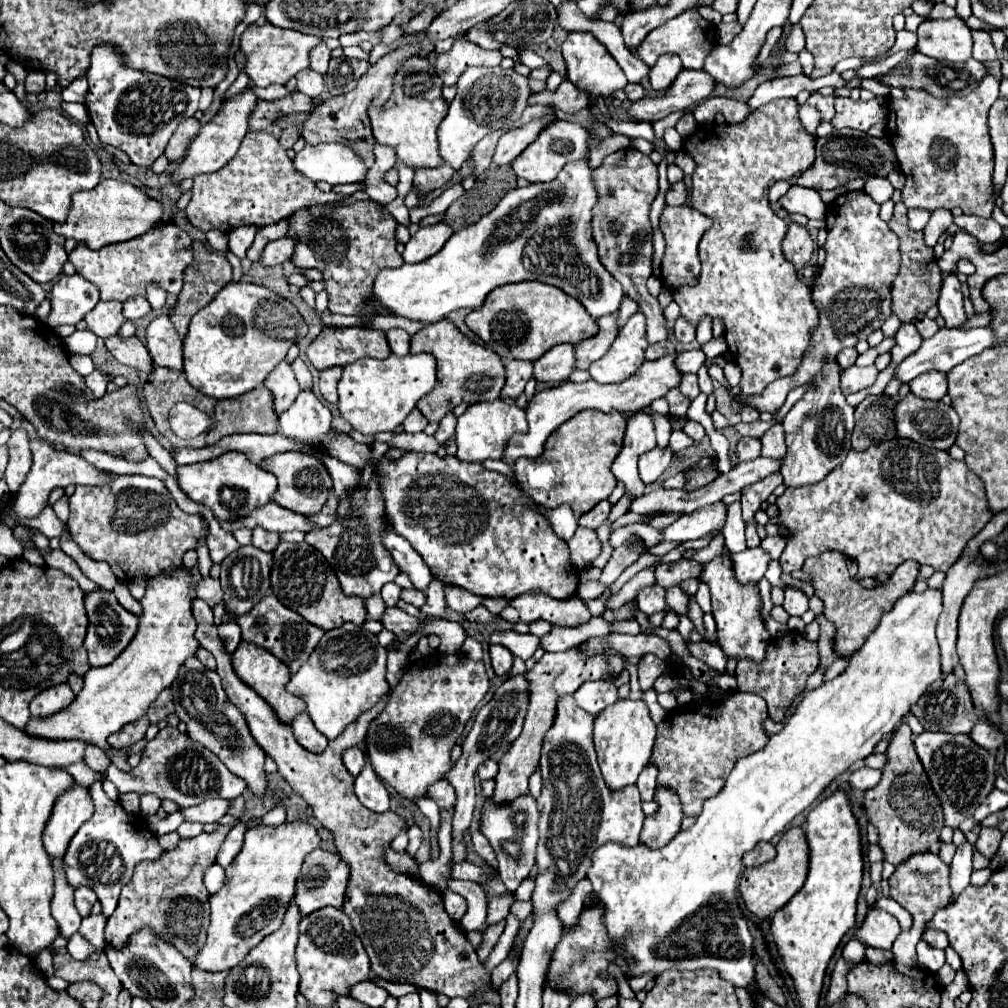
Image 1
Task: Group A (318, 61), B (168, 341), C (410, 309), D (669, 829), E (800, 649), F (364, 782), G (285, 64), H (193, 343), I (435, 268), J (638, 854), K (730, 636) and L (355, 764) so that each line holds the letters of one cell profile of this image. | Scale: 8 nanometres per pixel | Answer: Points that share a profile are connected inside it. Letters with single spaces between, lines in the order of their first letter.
A
B
C I
D
E
F
G
H
J
K
L

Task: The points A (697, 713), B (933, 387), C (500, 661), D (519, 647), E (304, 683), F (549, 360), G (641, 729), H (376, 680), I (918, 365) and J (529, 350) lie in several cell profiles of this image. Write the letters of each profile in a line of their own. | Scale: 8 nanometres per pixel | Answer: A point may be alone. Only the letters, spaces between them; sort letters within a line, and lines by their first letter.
A
B
C
D
E H
F
G
I
J

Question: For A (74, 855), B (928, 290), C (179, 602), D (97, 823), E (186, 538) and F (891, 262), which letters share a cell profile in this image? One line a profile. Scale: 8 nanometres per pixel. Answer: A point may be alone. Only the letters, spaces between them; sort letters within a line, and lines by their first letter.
A D
B
C
E
F

